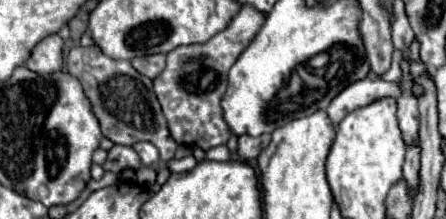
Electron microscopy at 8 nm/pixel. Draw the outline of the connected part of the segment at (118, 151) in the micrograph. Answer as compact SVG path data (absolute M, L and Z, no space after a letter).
M114 145L108 151L108 159L106 159L106 163L102 167L104 167L104 171L122 173L128 167L130 169L140 169L142 163L140 163L138 153L132 147L128 147L128 145Z

